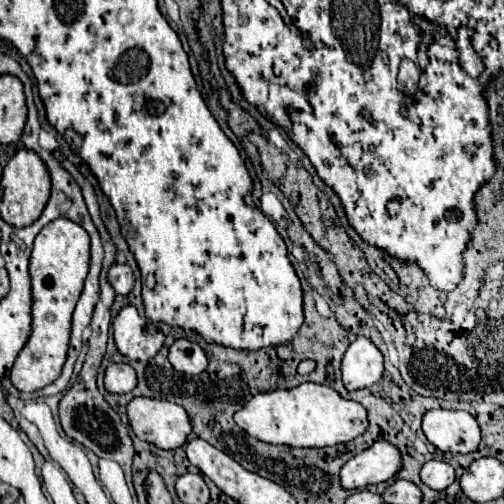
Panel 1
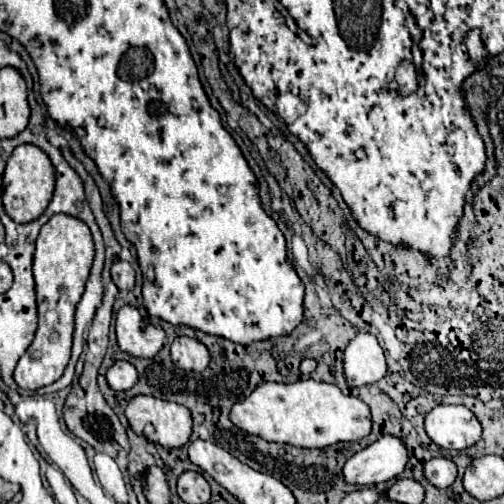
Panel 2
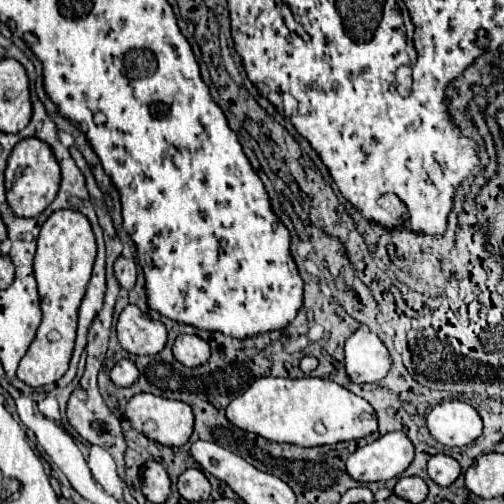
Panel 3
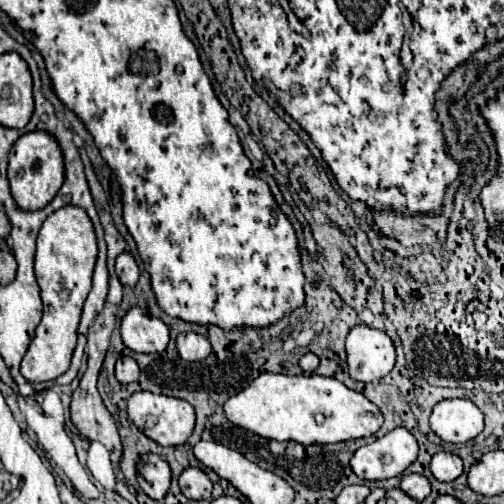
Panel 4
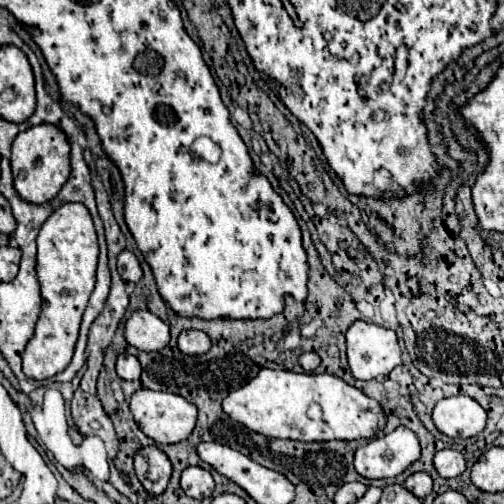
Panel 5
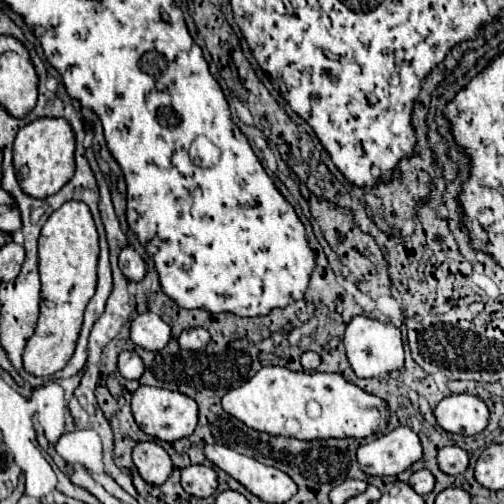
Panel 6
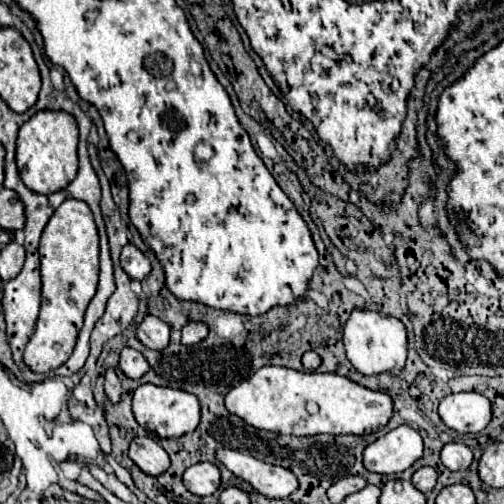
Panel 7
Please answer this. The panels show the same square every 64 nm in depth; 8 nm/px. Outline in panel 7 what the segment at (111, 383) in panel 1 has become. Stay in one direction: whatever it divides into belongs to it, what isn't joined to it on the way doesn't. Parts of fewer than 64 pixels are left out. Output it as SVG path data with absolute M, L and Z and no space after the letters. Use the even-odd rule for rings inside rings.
M124 348L120 352L120 368L128 378L142 378L148 372L150 364L142 356L142 352L134 348Z

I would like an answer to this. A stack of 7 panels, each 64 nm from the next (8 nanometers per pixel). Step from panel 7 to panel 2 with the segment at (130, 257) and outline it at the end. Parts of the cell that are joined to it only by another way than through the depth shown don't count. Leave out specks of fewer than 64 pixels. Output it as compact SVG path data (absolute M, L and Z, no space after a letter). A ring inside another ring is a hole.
M116 260L112 264L112 280L116 282L118 290L132 290L134 288L134 268L130 262L124 262L124 260Z

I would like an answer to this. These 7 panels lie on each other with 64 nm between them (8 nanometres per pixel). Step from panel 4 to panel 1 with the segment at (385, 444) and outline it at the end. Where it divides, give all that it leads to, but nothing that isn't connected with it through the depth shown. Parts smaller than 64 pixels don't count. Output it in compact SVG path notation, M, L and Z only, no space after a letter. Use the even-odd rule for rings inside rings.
M378 440L364 452L352 456L340 470L342 488L356 490L370 484L386 482L400 472L400 450L388 442Z

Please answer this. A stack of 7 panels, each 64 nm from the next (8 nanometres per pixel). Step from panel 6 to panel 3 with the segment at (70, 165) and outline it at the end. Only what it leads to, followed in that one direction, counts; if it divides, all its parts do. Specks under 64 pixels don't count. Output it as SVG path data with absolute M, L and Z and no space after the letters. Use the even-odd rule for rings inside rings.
M36 136L20 140L10 152L6 166L6 198L14 214L38 216L54 200L58 188L60 188L60 164L52 148L48 148L48 144L44 144L44 140Z

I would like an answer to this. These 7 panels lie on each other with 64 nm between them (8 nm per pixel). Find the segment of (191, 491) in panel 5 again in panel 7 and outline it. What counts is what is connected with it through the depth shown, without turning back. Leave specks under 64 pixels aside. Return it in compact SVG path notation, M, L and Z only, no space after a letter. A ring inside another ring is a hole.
M200 462L184 472L184 486L196 496L210 496L220 486L220 470L212 462Z

